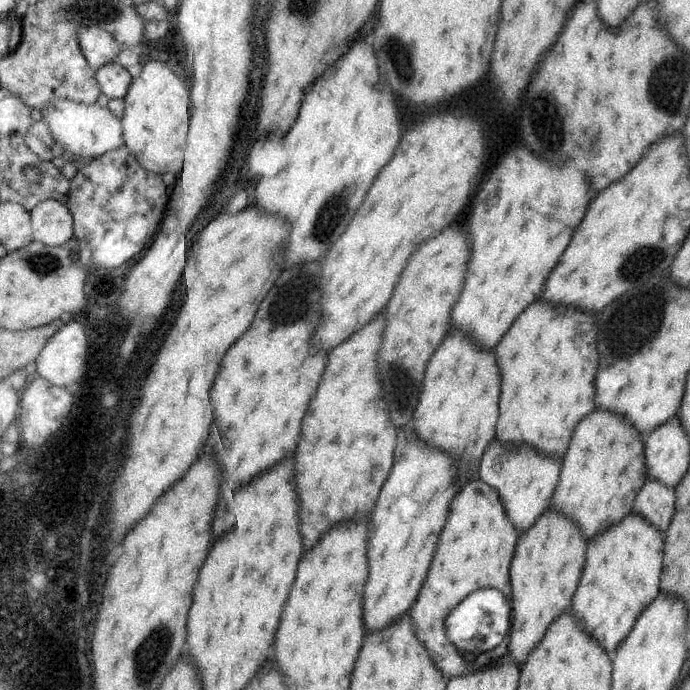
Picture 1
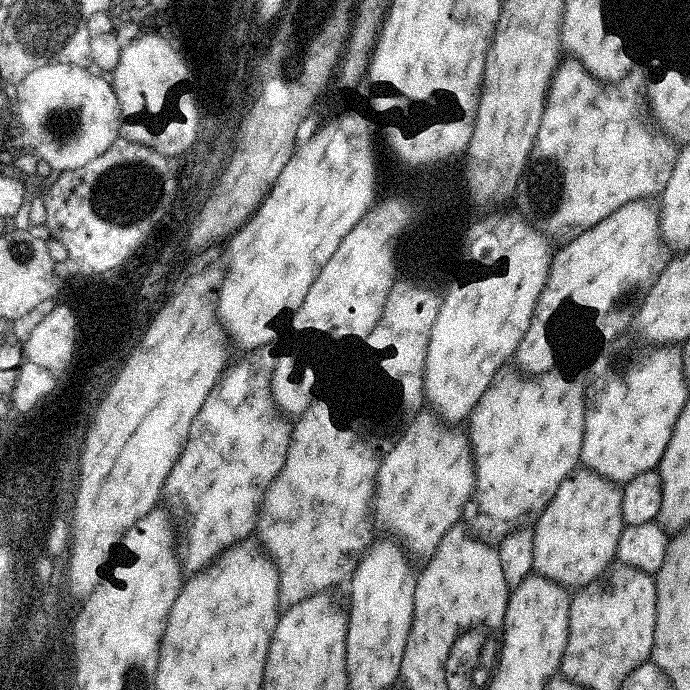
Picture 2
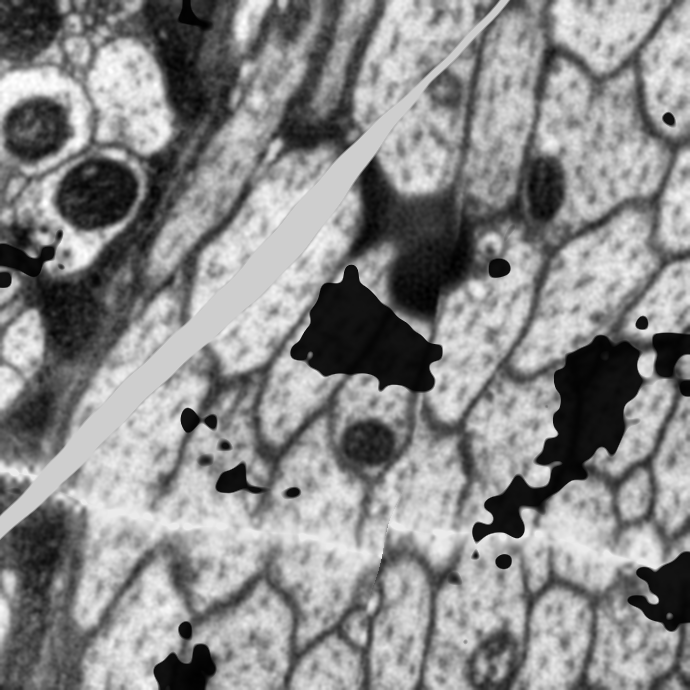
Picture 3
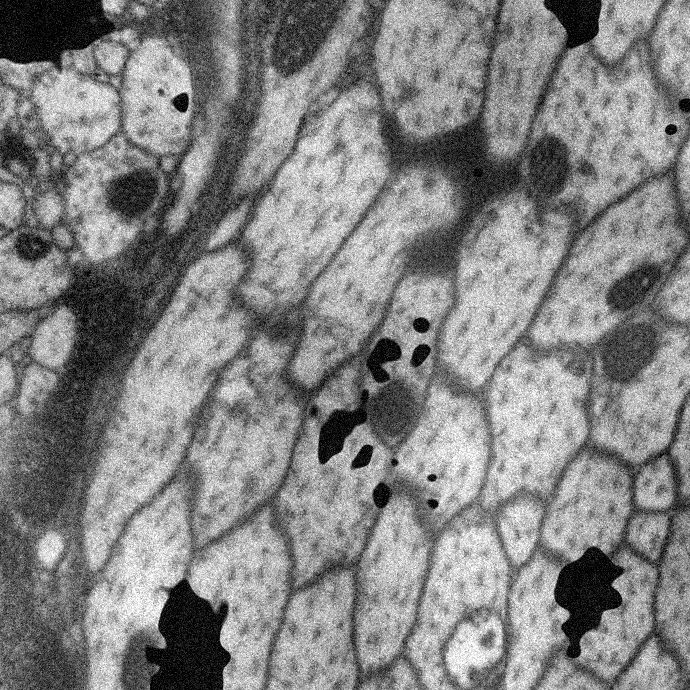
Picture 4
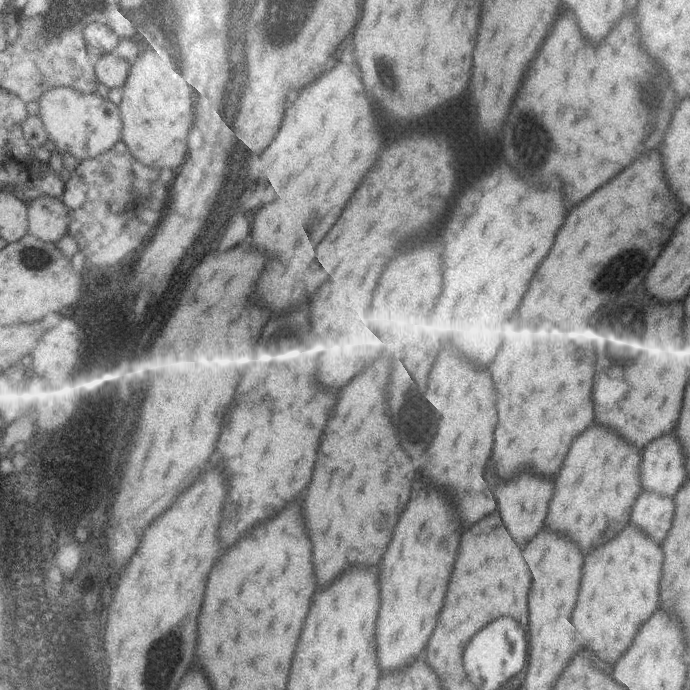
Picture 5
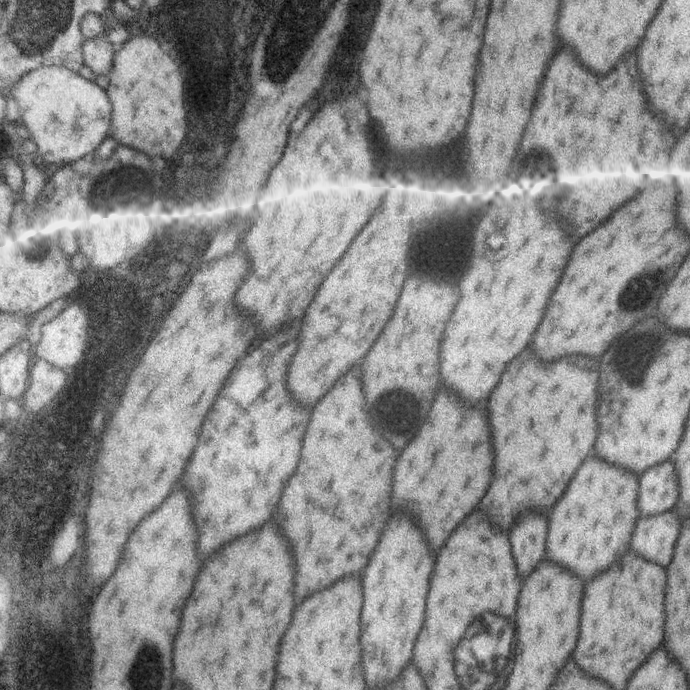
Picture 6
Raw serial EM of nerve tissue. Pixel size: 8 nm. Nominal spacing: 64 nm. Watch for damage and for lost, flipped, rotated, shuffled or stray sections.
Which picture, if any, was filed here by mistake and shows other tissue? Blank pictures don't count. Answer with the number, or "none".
none

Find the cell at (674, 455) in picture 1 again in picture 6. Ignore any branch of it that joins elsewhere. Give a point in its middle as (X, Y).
(657, 487)

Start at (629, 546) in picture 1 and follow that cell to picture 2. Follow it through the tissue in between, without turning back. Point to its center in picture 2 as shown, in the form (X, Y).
(612, 630)

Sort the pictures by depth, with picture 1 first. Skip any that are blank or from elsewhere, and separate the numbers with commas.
1, 5, 4, 6, 2, 3

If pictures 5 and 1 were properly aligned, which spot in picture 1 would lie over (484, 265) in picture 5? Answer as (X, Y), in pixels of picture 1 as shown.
(501, 259)

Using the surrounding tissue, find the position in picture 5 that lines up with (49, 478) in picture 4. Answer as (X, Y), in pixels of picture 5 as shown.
(67, 489)

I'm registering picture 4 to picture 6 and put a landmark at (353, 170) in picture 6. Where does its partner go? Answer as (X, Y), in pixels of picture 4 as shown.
(363, 165)

